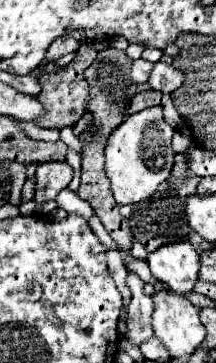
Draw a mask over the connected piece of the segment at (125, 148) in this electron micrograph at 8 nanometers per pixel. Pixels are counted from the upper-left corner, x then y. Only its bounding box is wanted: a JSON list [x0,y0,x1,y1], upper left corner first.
[105,105,173,205]

